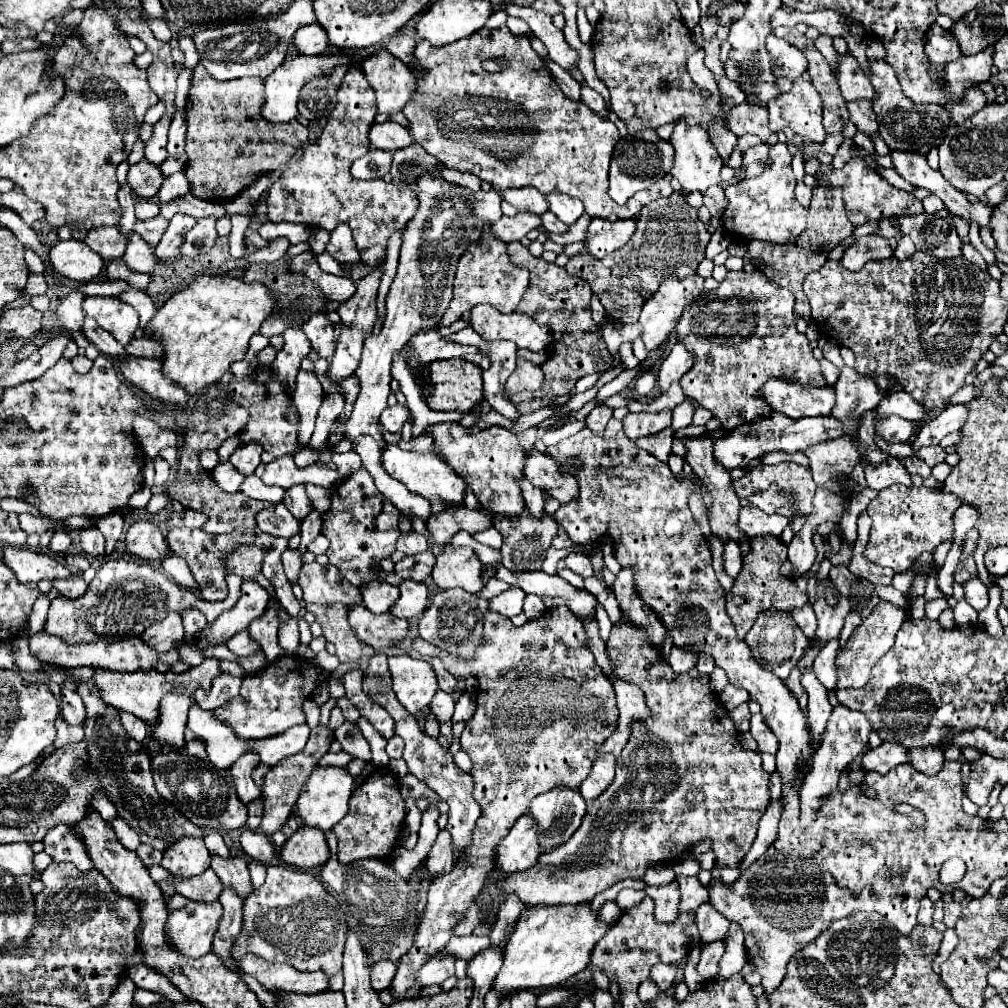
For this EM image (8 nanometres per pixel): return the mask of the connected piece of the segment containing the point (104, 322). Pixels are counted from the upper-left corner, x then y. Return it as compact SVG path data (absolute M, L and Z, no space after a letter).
M90 296L82 304L86 316L94 318L100 328L110 332L122 346L126 346L138 328L138 314L130 304L108 296Z

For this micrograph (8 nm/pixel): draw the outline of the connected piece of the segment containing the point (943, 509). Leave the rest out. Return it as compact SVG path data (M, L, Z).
M890 486L880 490L878 496L868 504L866 512L872 518L870 540L864 556L880 566L888 566L894 572L904 572L912 566L918 554L934 552L938 544L950 540L954 536L952 530L952 514L960 506L954 494L946 494L942 490L930 488L906 488L906 486Z

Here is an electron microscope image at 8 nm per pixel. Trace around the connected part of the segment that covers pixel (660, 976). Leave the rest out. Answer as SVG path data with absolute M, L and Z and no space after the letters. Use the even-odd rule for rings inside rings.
M654 964L654 970L650 972L650 978L658 984L658 988L662 992L666 992L668 988L674 986L676 982L676 976L678 976L678 966L676 964Z

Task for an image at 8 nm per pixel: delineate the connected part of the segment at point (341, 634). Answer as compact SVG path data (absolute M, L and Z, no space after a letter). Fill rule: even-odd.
M306 604L306 610L316 616L316 622L322 626L324 638L336 646L336 656L340 662L356 662L362 656L362 642L350 630L346 618L346 606L342 604Z

